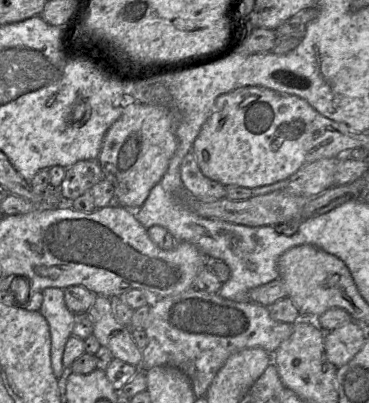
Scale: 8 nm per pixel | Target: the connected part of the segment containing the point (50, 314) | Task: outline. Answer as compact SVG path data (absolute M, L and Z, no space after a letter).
M49 287L42 291L43 301L39 312L46 319L51 336L51 366L55 377L59 380L63 374L63 352L74 323L74 313L64 301L61 288Z

